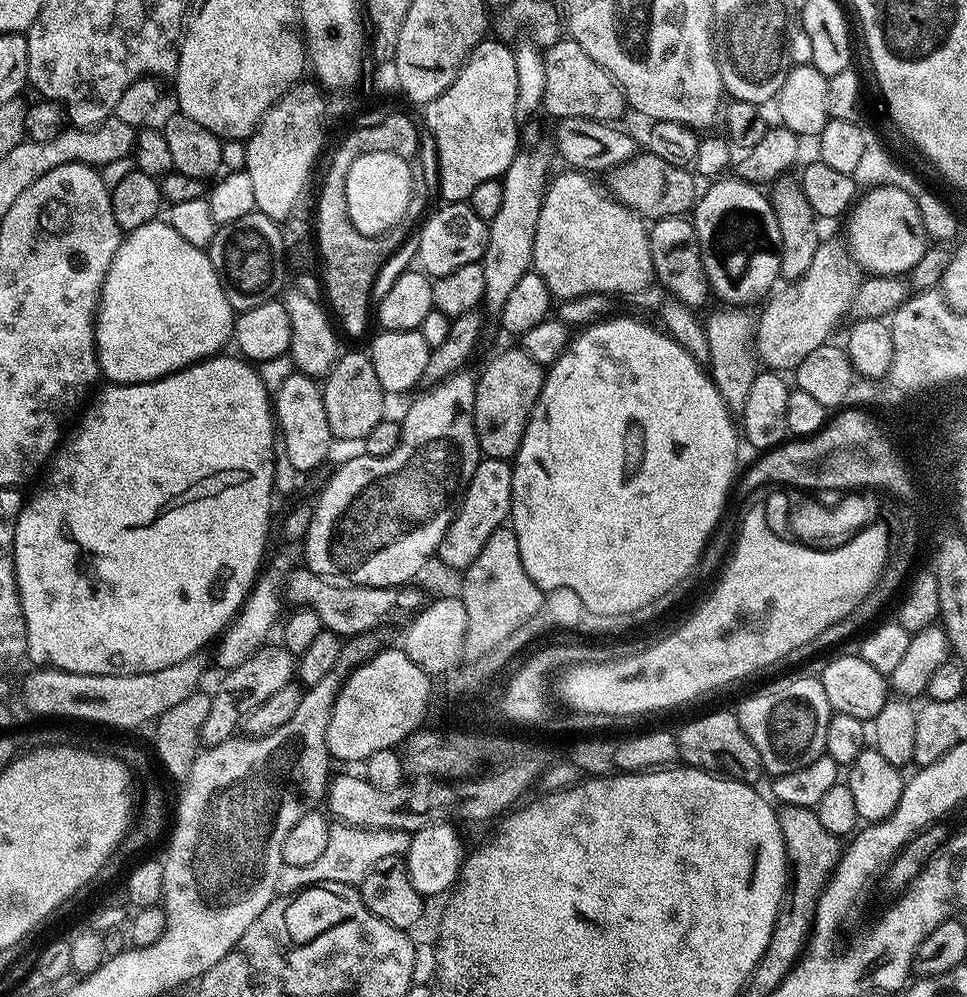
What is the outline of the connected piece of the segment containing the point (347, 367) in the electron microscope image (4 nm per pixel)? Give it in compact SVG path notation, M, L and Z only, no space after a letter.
M345 351L329 370L322 384L322 391L326 406L326 422L330 422L330 430L337 441L363 442L366 434L370 434L370 430L374 430L378 422L386 419L386 412L384 412L386 393L378 382L378 374L374 374L372 359L367 351Z

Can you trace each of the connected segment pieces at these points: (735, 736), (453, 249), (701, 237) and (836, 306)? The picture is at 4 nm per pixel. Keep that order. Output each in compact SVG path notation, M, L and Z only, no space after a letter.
M735 711L708 712L682 725L676 732L676 741L680 747L680 760L685 765L703 768L705 772L719 774L730 780L741 780L743 784L750 785L755 785L756 779L764 772L758 750L754 750L754 742L746 738L746 730L742 730Z
M444 202L439 206L441 208L437 212L429 214L428 221L421 226L420 233L415 237L418 242L416 264L419 271L425 272L429 278L445 276L462 266L481 263L488 245L489 221L478 218L469 204Z
M716 178L711 181L708 189L699 193L698 199L690 213L690 219L698 246L702 254L702 266L706 270L708 287L720 300L725 300L728 306L748 306L759 296L767 297L777 287L776 280L780 275L780 247L782 246L782 234L778 230L778 218L772 209L772 201L764 196L759 187L747 184L739 178Z
M825 239L820 243L818 250L814 250L814 262L810 262L810 270L806 270L806 274L797 280L785 283L785 288L781 287L767 301L769 304L765 306L760 320L758 316L755 321L754 352L758 360L760 356L765 369L795 370L806 354L829 343L831 336L828 335L840 318L849 313L852 299L856 296L858 276L855 274L850 253L841 241L839 244L836 240Z

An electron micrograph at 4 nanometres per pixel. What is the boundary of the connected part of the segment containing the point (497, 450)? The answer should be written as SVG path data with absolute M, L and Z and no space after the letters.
M520 346L498 353L481 370L476 380L474 426L481 453L487 459L511 461L515 457L526 434L530 414L540 397L545 375L545 365L530 358L530 354Z

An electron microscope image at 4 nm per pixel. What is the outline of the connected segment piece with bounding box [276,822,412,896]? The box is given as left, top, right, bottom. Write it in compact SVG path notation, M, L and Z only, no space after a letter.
M336 822L330 830L330 842L326 842L326 851L310 866L290 866L285 864L280 869L280 877L276 883L277 896L291 896L302 888L325 884L326 882L342 882L355 885L358 880L356 868L367 870L378 862L382 850L406 850L412 841L412 833L402 829L356 827L353 824Z

